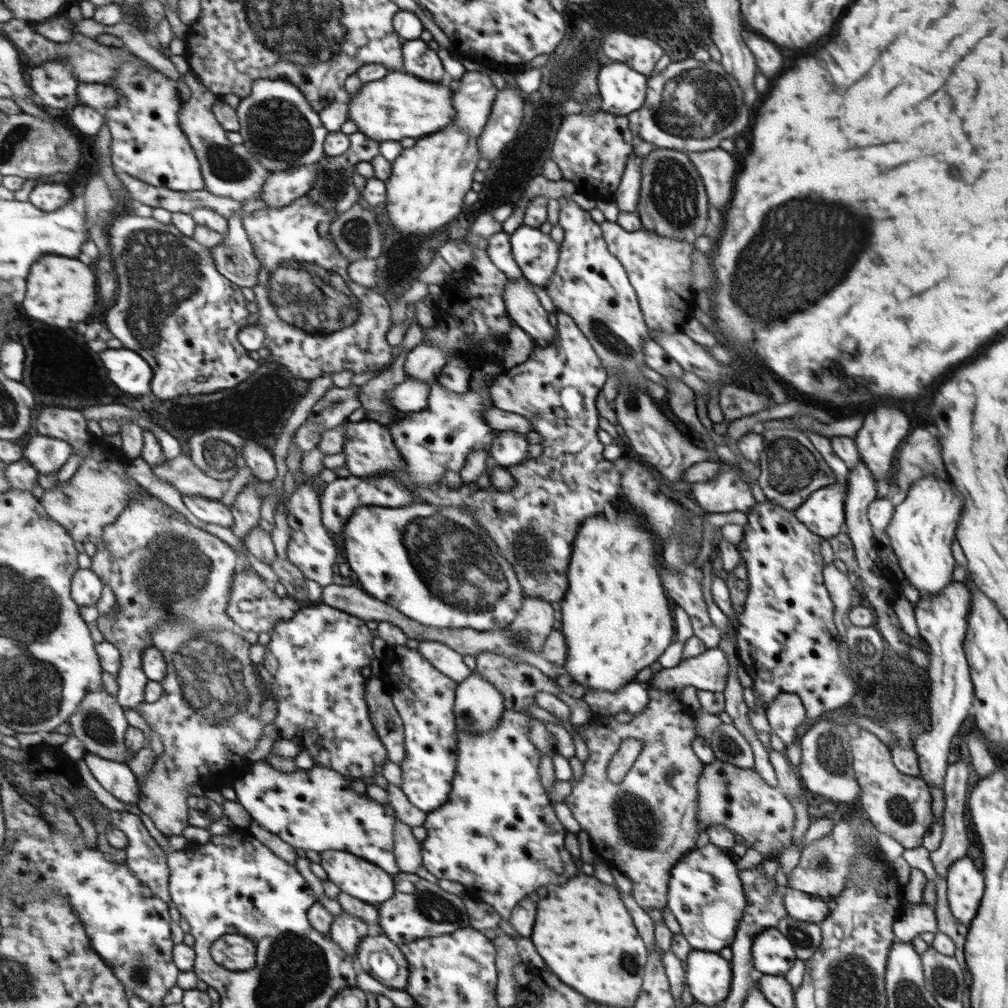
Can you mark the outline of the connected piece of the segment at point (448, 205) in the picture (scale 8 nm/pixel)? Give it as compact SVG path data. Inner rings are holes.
M467 71L461 80L453 82L454 108L458 117L454 123L439 132L417 139L416 143L407 149L402 149L400 155L392 163L392 175L386 180L387 202L386 214L392 224L405 234L431 234L437 228L449 224L457 214L461 214L463 204L469 191L473 190L473 174L479 164L479 138L484 132L489 119L492 118L493 107L496 104L497 86L491 76L480 71Z

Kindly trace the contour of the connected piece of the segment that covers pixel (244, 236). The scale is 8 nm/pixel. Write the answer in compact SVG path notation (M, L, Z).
M260 197L245 200L240 212L228 219L229 234L221 244L212 248L220 271L239 287L254 288L257 286L258 276L262 269L261 261L257 258L242 218L246 214L266 207L266 203Z

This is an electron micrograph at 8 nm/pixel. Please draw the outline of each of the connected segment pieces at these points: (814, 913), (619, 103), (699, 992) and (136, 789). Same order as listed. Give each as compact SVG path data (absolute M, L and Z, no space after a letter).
M789 886L784 888L783 893L785 912L797 920L819 923L828 915L824 898L806 894Z
M603 58L596 80L600 110L626 116L641 108L646 95L646 79L626 64Z
M692 949L685 959L684 976L693 1000L706 1007L724 1000L730 991L729 964L713 952Z
M88 751L82 759L105 791L121 803L137 806L141 797L140 784L127 763L107 760Z

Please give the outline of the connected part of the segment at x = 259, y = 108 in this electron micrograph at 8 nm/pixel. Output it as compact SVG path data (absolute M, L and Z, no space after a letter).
M259 79L253 83L252 95L236 108L244 145L269 170L284 171L304 164L317 164L326 157L324 144L330 131L323 126L319 113L295 83L285 79Z

